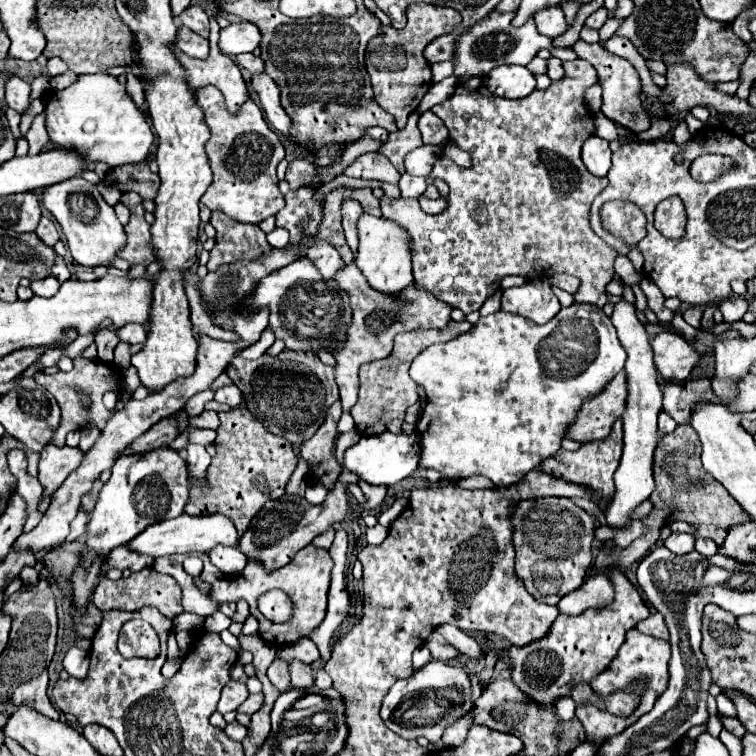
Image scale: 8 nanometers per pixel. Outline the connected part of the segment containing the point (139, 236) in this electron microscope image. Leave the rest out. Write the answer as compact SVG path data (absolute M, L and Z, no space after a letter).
M128 191L122 193L122 203L128 205L132 217L130 223L126 225L126 233L128 233L128 245L124 247L124 253L120 253L122 259L128 259L132 265L144 263L150 265L152 261L156 261L156 251L152 247L152 231L150 231L150 223L144 219L146 211L142 207L142 199Z

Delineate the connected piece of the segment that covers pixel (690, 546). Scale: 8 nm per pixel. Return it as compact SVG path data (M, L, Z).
M670 533L670 537L664 541L664 545L668 549L672 549L672 553L690 553L694 551L694 537L688 533Z

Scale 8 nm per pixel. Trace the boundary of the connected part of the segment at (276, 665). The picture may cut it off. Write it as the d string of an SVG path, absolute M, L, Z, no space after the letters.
M274 659L274 663L268 667L268 679L278 691L286 689L288 683L290 683L290 679L288 679L288 665L284 665L284 661L280 661L280 659Z

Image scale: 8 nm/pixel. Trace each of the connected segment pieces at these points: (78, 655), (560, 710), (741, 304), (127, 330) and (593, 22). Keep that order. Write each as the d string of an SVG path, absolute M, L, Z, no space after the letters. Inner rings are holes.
M72 647L64 657L64 669L74 677L84 677L88 671L88 653L78 647Z
M564 699L564 707L556 707L556 715L562 721L570 721L570 719L574 719L574 707L576 707L576 703L572 699Z
M732 297L728 301L722 301L720 303L720 311L724 315L724 323L732 325L736 321L740 321L746 313L746 307L748 307L748 301L742 299L742 297Z
M124 325L124 329L120 329L118 335L126 343L144 343L148 337L144 325Z
M600 7L598 11L594 11L594 13L586 19L586 25L592 27L592 29L600 29L602 23L606 21L606 15L608 15L608 9L606 9L606 7Z

